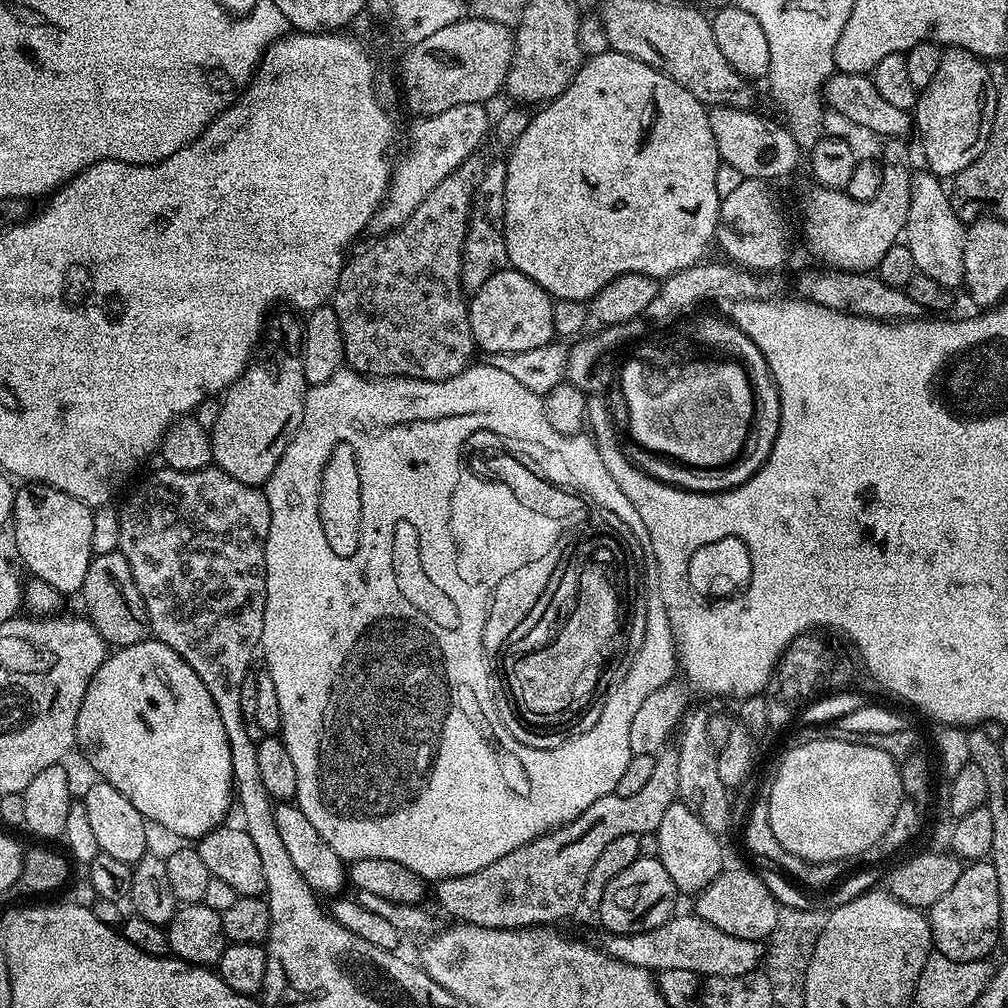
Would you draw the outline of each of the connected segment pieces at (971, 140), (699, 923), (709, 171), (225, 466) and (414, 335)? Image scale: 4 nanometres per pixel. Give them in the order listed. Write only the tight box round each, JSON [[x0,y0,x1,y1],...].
[[914,48,998,178],[602,914,766,978],[504,50,721,302],[210,310,310,486],[330,154,486,380]]

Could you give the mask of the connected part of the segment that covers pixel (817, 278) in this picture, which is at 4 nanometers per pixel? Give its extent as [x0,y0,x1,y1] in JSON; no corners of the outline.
[796,270,925,322]

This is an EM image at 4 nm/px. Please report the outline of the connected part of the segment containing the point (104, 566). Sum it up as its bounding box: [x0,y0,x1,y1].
[83,550,149,649]

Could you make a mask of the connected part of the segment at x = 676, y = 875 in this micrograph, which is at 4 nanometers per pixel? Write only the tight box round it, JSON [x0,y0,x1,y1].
[655,802,725,894]

